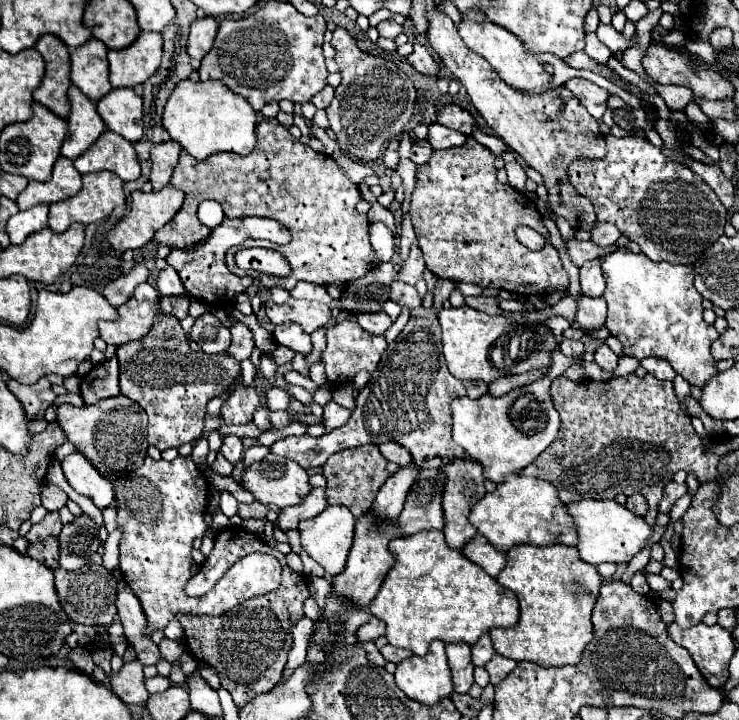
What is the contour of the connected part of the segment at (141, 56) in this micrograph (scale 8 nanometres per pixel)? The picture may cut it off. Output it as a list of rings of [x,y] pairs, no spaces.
[[[140,32],[136,42],[124,50],[110,50],[110,82],[114,88],[132,88],[146,82],[160,66],[162,34]]]

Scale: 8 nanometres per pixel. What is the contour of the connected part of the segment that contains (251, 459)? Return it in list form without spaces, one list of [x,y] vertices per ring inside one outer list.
[[[252,446],[252,448],[248,448],[248,450],[244,452],[244,458],[242,458],[244,468],[248,468],[248,464],[254,464],[256,460],[262,460],[268,452],[270,452],[270,450],[268,450],[266,446]]]

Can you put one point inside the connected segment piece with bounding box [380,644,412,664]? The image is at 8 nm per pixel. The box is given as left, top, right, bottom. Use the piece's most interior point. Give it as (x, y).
(390, 652)

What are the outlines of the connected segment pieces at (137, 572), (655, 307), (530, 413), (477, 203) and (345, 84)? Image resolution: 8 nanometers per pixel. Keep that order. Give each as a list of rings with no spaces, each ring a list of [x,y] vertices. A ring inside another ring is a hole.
[[[178,456],[172,462],[146,458],[136,472],[114,480],[114,494],[118,502],[116,524],[122,532],[120,570],[142,602],[148,618],[148,634],[164,630],[178,612],[218,616],[252,596],[266,594],[280,586],[282,566],[272,556],[272,560],[244,560],[248,566],[240,564],[240,568],[236,568],[236,576],[232,576],[232,592],[226,588],[224,574],[208,594],[200,596],[212,598],[212,604],[196,604],[196,598],[184,594],[184,584],[190,578],[192,566],[192,542],[206,534],[208,528],[204,516],[208,512],[210,496],[210,486],[190,456]],[[236,580],[240,580],[240,584],[236,584]],[[220,588],[224,588],[224,592],[220,592]]]
[[[618,248],[602,256],[600,262],[606,278],[606,328],[622,342],[624,354],[640,360],[646,356],[666,358],[676,374],[702,388],[716,374],[710,344],[720,334],[702,318],[702,296],[694,288],[692,266],[652,262],[644,254],[632,254],[628,248]]]
[[[546,374],[540,380],[512,390],[500,398],[484,394],[476,400],[456,398],[452,402],[452,436],[470,458],[484,466],[484,476],[500,484],[506,476],[526,468],[538,454],[552,444],[558,434],[560,418],[550,400],[550,382]]]
[[[470,136],[464,146],[436,150],[426,164],[418,166],[410,214],[426,266],[436,276],[452,282],[468,282],[522,296],[566,290],[568,272],[560,262],[558,250],[546,244],[540,252],[532,252],[518,242],[514,230],[520,224],[534,228],[546,238],[548,230],[536,202],[510,184],[498,182],[494,160],[496,156]]]
[[[346,28],[334,30],[332,44],[336,48],[334,60],[340,66],[342,84],[336,88],[332,104],[326,108],[330,128],[336,132],[338,144],[350,156],[358,160],[376,160],[388,148],[388,142],[402,136],[416,104],[416,88],[404,72],[396,72],[394,66],[380,58],[362,52]]]

